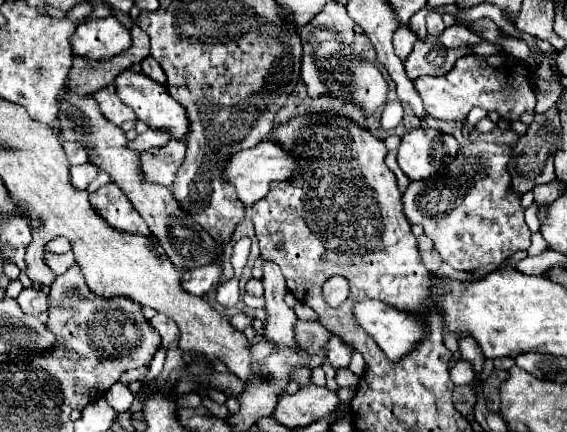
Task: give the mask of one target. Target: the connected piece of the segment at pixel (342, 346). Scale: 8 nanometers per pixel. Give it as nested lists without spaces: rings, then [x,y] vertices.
[[[331,333],[323,351],[325,351],[325,357],[335,371],[347,369],[351,363],[351,357],[353,357],[353,347],[347,345],[343,339],[339,339],[339,335],[335,335],[335,333]]]

